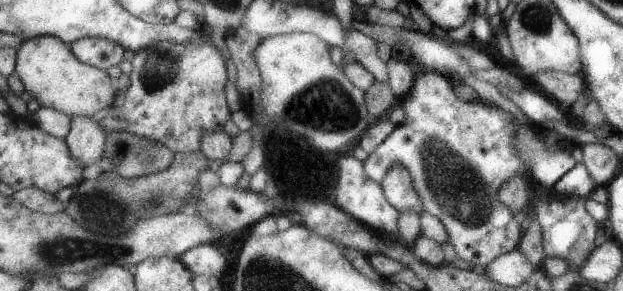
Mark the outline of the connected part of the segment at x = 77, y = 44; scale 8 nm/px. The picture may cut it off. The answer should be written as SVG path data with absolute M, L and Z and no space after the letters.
M85 37L73 42L71 47L77 58L103 70L119 66L124 61L126 50L119 43L103 37Z

